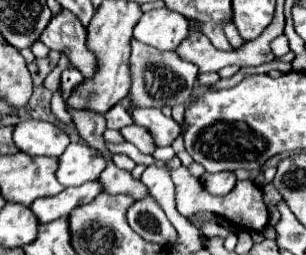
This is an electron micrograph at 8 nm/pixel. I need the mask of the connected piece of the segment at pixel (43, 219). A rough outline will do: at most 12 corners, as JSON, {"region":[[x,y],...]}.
{"region":[[100,182],[66,188],[30,208],[38,222],[54,222],[102,192]]}

